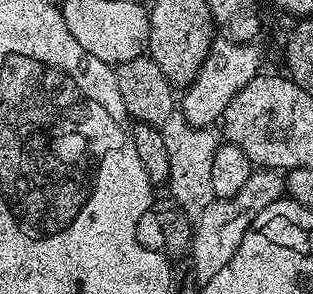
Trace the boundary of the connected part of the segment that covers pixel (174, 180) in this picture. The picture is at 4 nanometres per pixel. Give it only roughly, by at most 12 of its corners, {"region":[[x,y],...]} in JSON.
{"region":[[175,109],[160,126],[170,197],[195,221],[216,200],[219,137]]}

